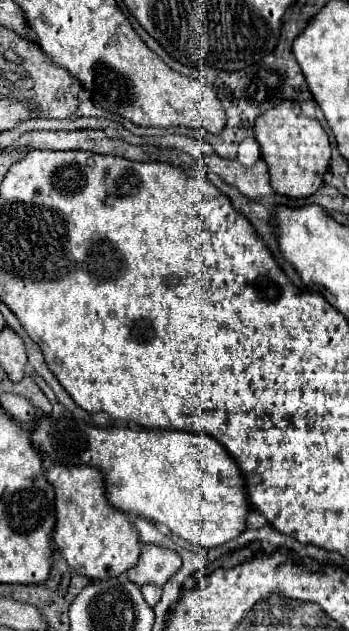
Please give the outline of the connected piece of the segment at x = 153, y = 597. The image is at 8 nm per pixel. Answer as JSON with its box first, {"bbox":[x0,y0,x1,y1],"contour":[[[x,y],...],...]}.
{"bbox":[140,585,162,607],"contour":[[[146,585],[146,587],[142,587],[140,591],[142,591],[142,597],[144,597],[144,601],[146,601],[150,607],[154,607],[154,605],[160,601],[160,595],[162,595],[162,587]]]}

